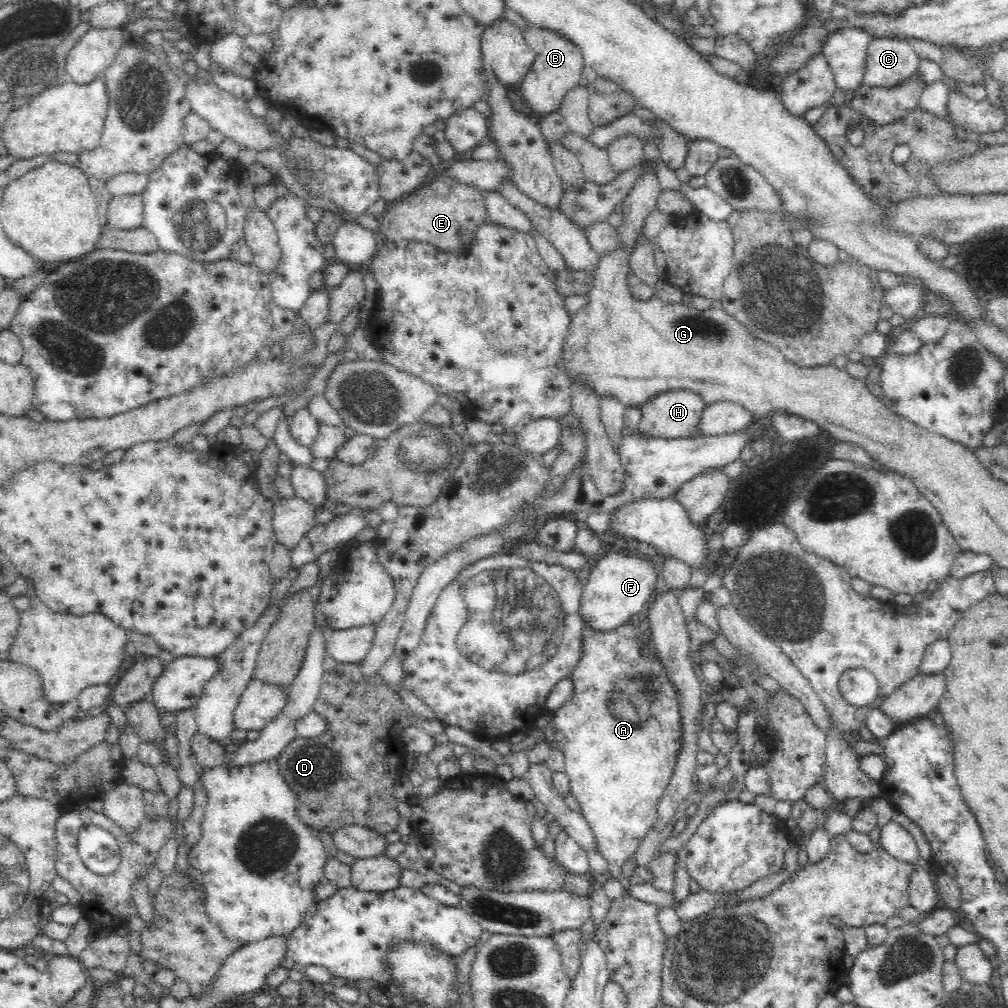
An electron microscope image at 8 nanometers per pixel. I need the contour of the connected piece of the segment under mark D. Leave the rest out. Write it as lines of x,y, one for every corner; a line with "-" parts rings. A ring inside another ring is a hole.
338,663
335,670
331,672
325,672
322,678
322,684
319,686
317,694
317,702
314,703
313,712
318,714
318,717
326,719
326,730
318,737
304,738
296,737
292,742
286,745
286,748
282,750
278,756
273,759
279,768
282,778
286,781
289,789
297,795
296,814
308,827
312,827
316,830
325,830
330,834
336,829
339,829
344,825
360,825
375,830
378,834
388,834
388,832
397,832
405,830
405,823
400,818
400,814
397,811
397,800
394,797
394,787
403,776
404,764
406,759
406,751
403,744
403,733
406,728
412,726
417,727
415,718
411,718
410,713
406,710
406,706
400,700
398,694
394,693
394,689
390,689
388,683
384,681
382,675
379,673
373,677
366,678
363,674
363,664
352,663

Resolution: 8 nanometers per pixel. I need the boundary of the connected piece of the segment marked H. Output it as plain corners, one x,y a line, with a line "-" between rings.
668,390
638,405
641,419
636,430
658,438
688,438
695,432
706,402
690,390

